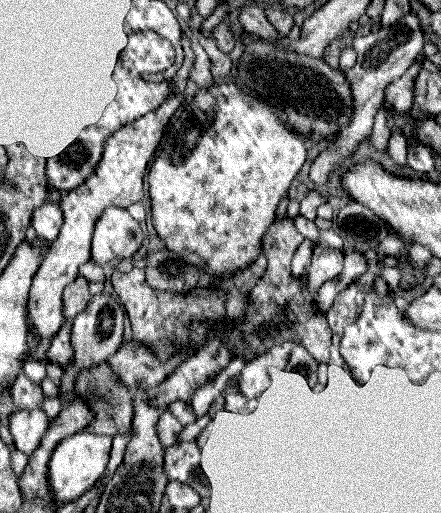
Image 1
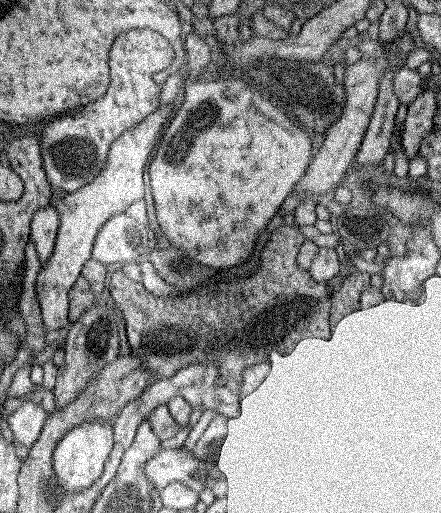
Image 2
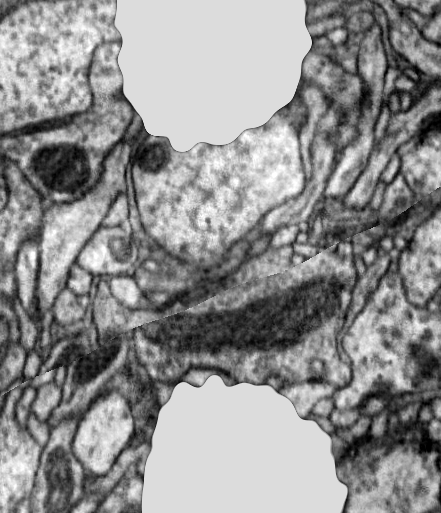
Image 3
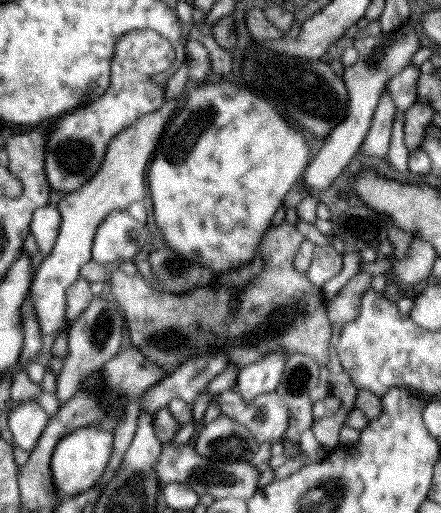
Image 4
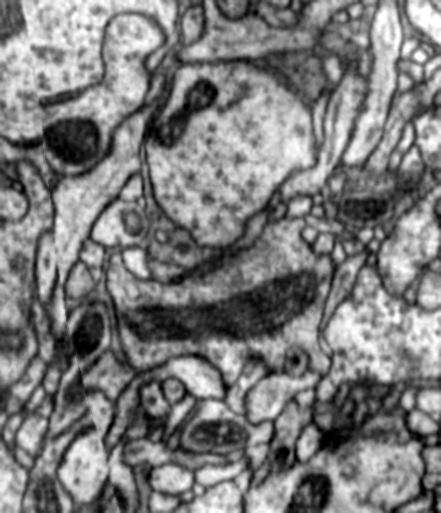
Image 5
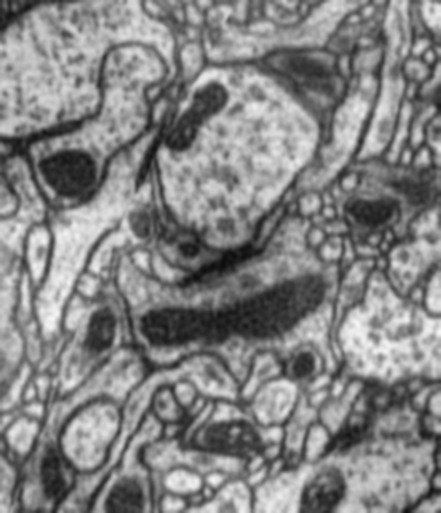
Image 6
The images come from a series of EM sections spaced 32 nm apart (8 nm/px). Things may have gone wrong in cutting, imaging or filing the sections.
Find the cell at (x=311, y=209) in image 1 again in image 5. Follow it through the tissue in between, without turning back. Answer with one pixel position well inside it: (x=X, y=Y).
(x=301, y=207)

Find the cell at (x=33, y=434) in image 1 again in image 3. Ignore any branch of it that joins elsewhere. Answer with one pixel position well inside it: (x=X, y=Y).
(x=49, y=396)

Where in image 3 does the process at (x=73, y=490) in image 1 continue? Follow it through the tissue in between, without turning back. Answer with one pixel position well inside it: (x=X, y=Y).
(x=107, y=428)

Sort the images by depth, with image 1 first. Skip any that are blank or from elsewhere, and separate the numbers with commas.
1, 4, 2, 6, 5, 3

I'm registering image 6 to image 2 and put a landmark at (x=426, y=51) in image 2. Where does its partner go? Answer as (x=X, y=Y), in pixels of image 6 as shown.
(x=432, y=36)

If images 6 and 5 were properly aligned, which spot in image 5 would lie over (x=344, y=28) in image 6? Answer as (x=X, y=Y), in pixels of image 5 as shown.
(x=335, y=26)

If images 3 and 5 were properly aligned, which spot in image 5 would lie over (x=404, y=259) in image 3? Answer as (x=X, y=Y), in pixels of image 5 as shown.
(x=384, y=251)

